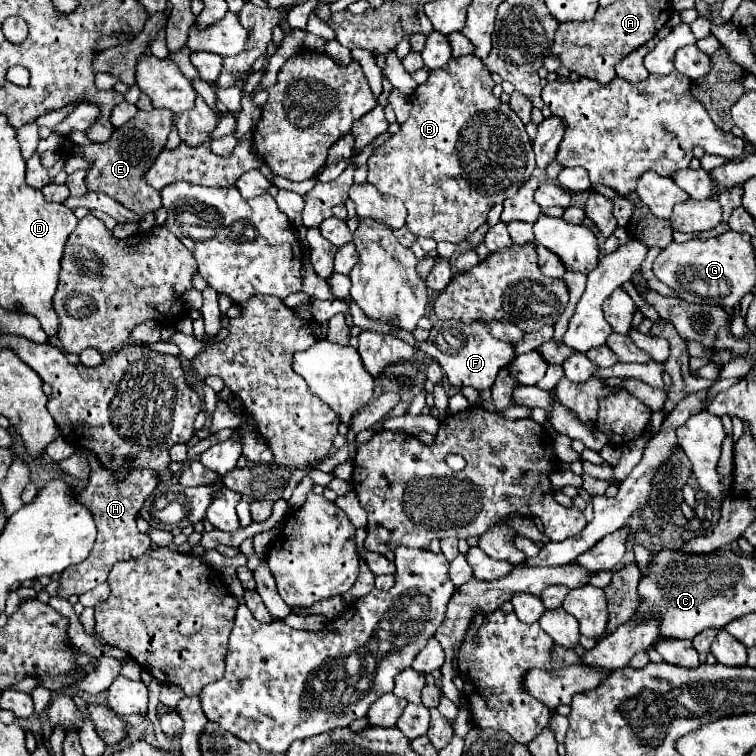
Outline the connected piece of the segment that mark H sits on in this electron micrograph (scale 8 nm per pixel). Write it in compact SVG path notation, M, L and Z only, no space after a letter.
M77 449L77 451L87 457L89 467L91 467L89 485L85 491L79 493L79 501L93 511L99 533L97 533L97 541L89 553L89 559L85 559L85 565L71 565L69 569L65 569L65 573L61 573L59 597L81 595L81 593L105 583L111 567L117 561L135 559L149 549L151 537L143 535L137 529L135 521L137 521L137 513L139 513L143 501L159 485L159 475L153 469L131 469L131 471L125 471L121 481L117 481L115 473L111 469L103 467L101 461L97 457L93 457L93 453L89 453L87 449Z

